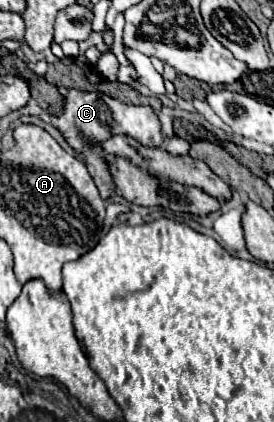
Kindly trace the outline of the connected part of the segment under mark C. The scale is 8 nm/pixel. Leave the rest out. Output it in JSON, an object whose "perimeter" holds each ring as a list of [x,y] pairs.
{"perimeter":[[[68,90],[64,98],[66,98],[64,114],[58,118],[52,118],[52,124],[58,128],[58,132],[68,142],[68,146],[80,156],[82,164],[88,168],[90,176],[94,178],[94,182],[100,190],[100,196],[104,200],[108,200],[112,194],[116,194],[116,184],[112,180],[112,174],[110,174],[108,162],[104,158],[104,152],[100,148],[100,142],[108,140],[114,134],[126,134],[126,136],[132,136],[134,140],[138,140],[146,148],[158,148],[158,146],[162,146],[160,120],[150,106],[128,106],[128,104],[122,104],[100,92]]]}

